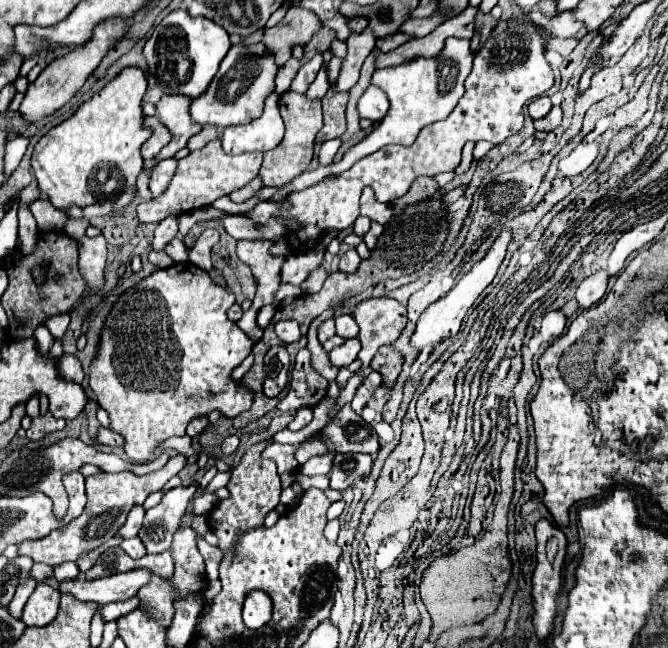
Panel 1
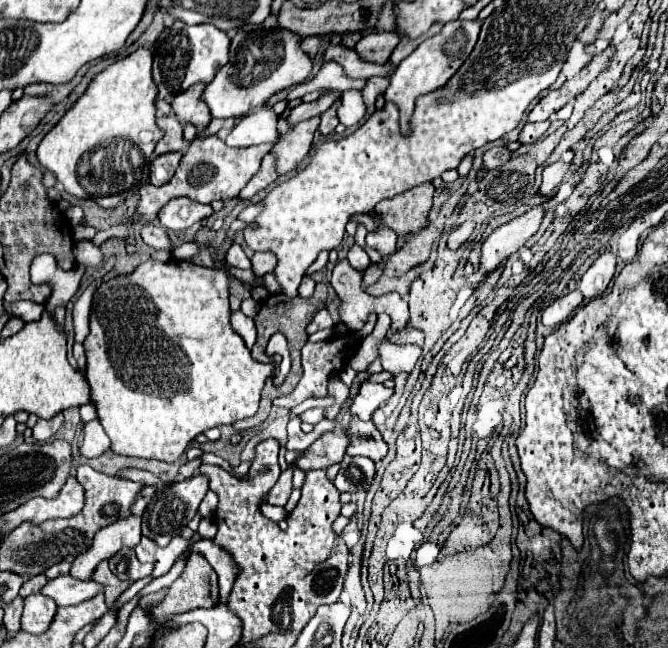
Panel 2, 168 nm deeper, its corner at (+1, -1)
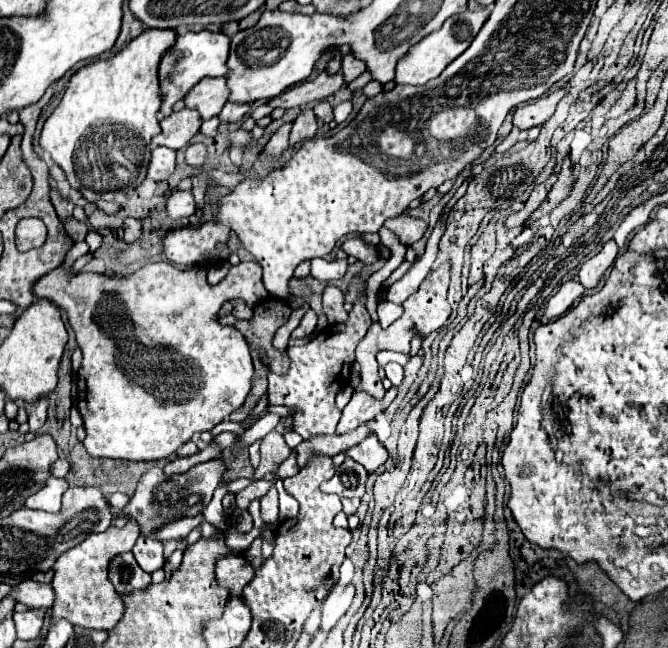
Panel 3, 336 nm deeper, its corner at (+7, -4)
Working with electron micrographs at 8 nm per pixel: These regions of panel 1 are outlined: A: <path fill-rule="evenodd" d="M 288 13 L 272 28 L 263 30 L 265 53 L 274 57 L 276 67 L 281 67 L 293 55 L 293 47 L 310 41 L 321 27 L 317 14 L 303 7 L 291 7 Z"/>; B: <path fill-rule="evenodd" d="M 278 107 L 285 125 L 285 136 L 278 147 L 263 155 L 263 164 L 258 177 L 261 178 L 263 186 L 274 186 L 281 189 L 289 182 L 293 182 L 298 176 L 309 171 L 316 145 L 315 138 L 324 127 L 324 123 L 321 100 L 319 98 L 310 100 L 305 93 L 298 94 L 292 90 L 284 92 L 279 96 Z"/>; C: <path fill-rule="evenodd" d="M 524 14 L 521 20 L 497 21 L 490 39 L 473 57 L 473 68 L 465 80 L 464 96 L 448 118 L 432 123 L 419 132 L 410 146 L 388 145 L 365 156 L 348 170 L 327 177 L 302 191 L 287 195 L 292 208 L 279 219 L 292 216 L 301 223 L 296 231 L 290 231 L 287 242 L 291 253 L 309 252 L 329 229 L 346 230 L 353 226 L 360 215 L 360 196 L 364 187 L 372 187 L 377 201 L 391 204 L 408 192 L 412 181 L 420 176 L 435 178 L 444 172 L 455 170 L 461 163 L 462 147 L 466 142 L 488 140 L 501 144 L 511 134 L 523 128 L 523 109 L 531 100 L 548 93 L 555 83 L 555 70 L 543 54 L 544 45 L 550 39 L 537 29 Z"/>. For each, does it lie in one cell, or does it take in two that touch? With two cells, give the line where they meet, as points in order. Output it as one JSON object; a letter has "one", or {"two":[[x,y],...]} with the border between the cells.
{"A":"one","B":"one","C":"one"}

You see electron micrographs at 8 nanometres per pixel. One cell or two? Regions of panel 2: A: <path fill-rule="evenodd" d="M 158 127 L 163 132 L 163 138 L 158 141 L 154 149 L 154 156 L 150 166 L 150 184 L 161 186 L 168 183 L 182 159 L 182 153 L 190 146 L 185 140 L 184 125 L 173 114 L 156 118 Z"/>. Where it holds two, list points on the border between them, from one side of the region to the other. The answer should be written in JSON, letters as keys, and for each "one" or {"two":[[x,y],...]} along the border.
{"A":{"two":[[181,153],[179,151],[167,151],[154,156]]}}

